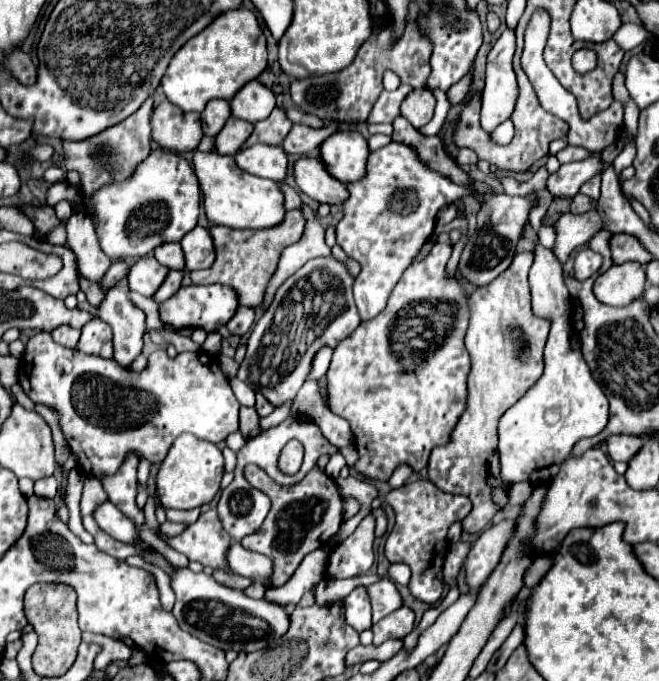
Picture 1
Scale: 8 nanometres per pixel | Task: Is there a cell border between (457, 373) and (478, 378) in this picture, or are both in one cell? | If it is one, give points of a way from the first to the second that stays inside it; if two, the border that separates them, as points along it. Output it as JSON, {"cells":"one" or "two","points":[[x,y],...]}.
{"cells":"two","points":[[454,429],[458,418],[466,409],[467,379],[471,366],[470,355],[465,345],[469,320]]}

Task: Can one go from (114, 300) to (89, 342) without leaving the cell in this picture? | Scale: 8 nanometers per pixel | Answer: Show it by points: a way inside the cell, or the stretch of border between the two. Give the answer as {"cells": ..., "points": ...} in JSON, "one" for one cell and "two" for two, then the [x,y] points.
{"cells":"two","points":[[96,316],[100,317],[104,322],[106,322],[106,324],[109,324],[111,326],[113,332],[114,347],[113,357]]}

